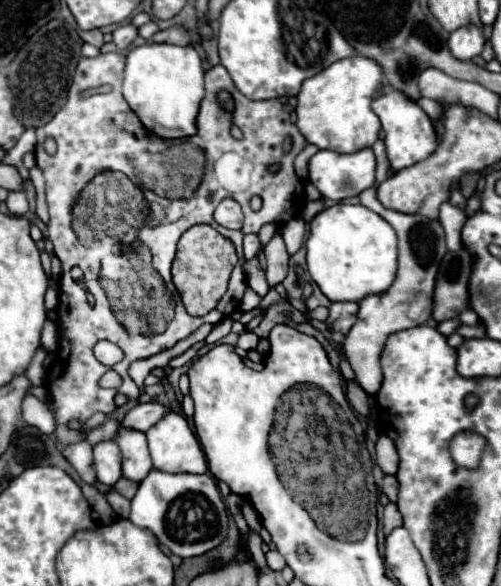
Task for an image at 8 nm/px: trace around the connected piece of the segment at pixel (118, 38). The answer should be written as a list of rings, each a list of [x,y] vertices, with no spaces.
[[[124,24],[120,28],[114,30],[114,42],[118,46],[118,50],[124,50],[126,46],[130,46],[130,42],[138,36],[138,28],[132,24]]]

